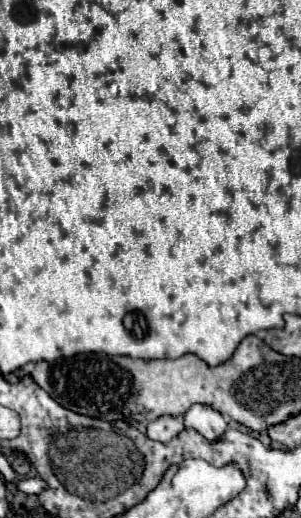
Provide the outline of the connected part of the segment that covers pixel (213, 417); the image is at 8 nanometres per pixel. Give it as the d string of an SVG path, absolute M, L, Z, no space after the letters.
M192 405L184 413L184 427L196 429L202 437L206 437L208 441L214 441L226 431L226 421L218 411L210 409L210 407Z

